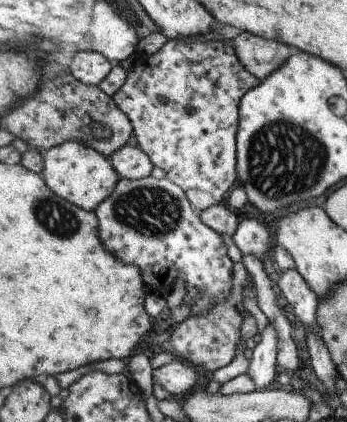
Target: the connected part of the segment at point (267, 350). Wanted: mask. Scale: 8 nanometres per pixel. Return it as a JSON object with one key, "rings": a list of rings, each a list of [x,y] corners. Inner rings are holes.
{"rings":[[[268,324],[260,333],[261,340],[253,344],[253,355],[246,371],[253,379],[256,389],[271,385],[278,377],[276,360],[279,336],[277,330]]]}

